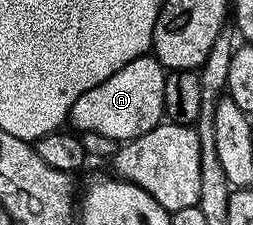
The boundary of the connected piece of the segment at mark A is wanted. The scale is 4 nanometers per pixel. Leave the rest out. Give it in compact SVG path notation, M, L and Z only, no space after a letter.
M147 54L126 63L92 90L82 94L73 103L67 123L76 132L96 132L117 142L134 140L140 134L147 133L164 120L164 82L167 69L159 60Z

